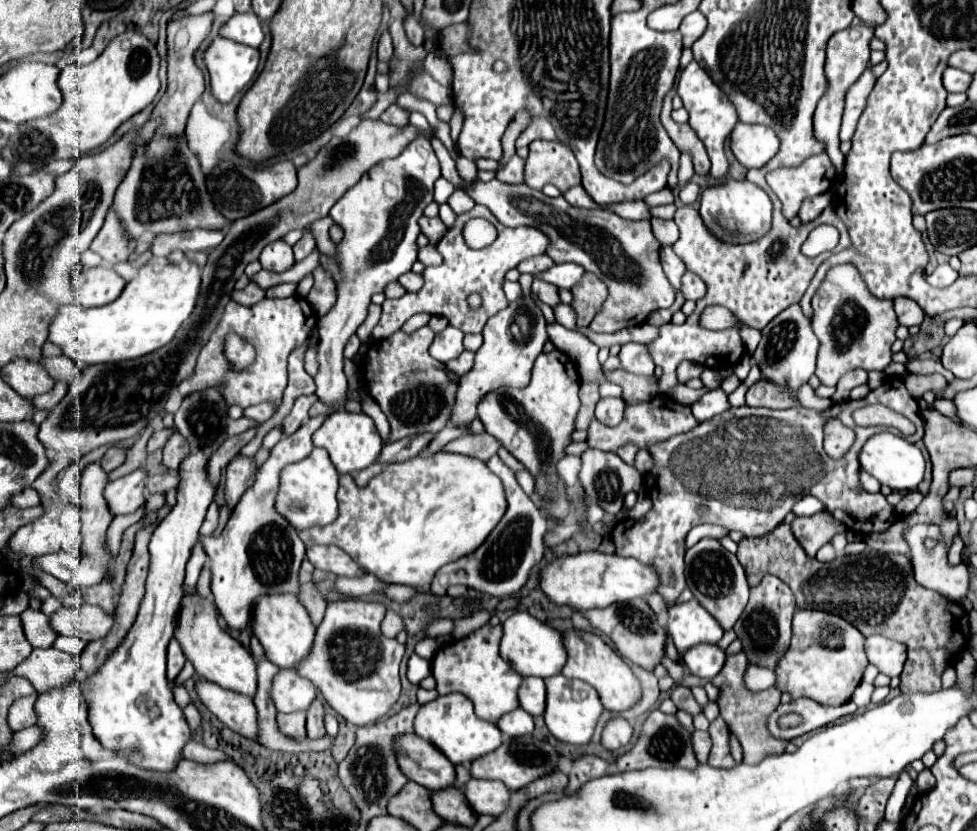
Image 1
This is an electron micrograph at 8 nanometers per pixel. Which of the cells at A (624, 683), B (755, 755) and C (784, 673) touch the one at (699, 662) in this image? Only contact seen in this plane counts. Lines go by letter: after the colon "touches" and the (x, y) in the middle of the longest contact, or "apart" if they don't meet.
A: apart
B: touches (720, 669)
C: apart

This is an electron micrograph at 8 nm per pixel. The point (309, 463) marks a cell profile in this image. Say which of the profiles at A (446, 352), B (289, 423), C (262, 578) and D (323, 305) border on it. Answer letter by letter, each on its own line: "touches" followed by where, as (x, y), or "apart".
A: apart
B: apart
C: touches (278, 492)
D: apart

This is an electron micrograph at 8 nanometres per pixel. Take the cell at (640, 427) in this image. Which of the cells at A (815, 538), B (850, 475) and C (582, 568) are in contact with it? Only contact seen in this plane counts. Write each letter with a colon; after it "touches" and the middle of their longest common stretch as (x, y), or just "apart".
A: apart
B: touches (673, 436)
C: apart

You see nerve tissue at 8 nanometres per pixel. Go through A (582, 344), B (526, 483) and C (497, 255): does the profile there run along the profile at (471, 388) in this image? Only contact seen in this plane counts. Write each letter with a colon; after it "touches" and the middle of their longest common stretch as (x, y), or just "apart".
A: touches (547, 332)
B: apart
C: touches (492, 315)

